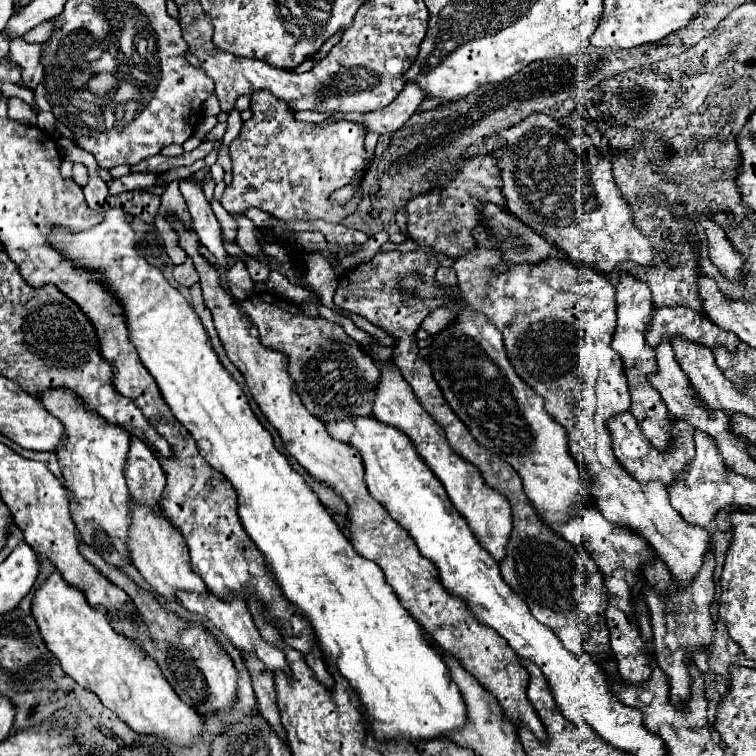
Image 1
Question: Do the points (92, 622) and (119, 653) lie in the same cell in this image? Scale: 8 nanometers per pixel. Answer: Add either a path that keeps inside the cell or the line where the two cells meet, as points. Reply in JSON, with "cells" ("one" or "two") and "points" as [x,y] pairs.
{"cells":"one","points":[[107,633]]}

